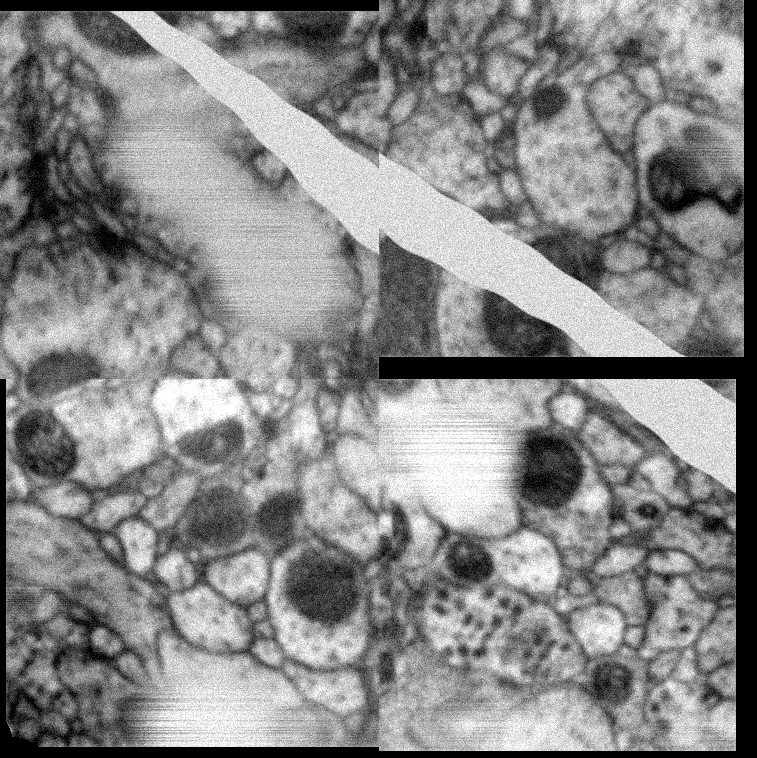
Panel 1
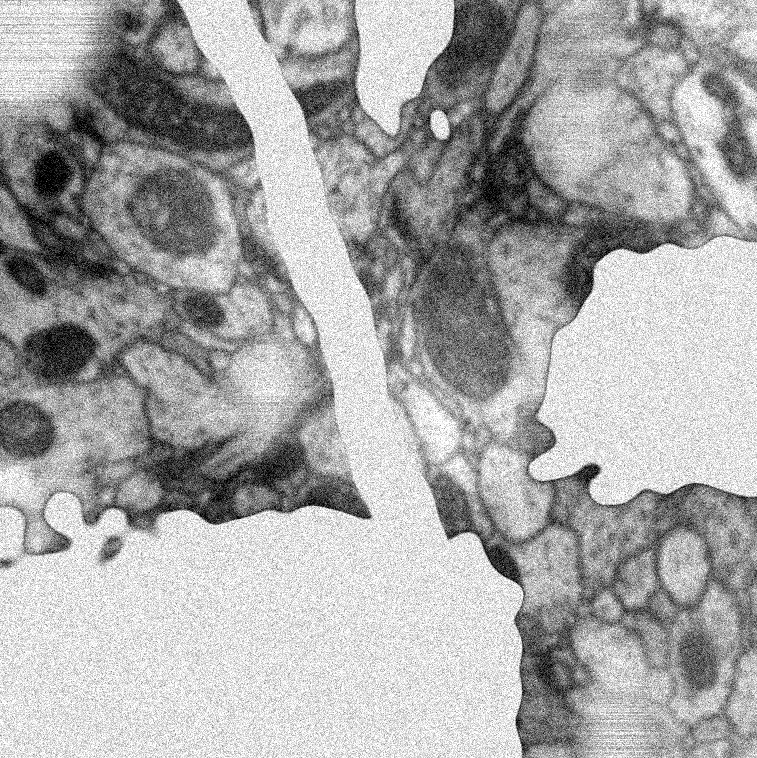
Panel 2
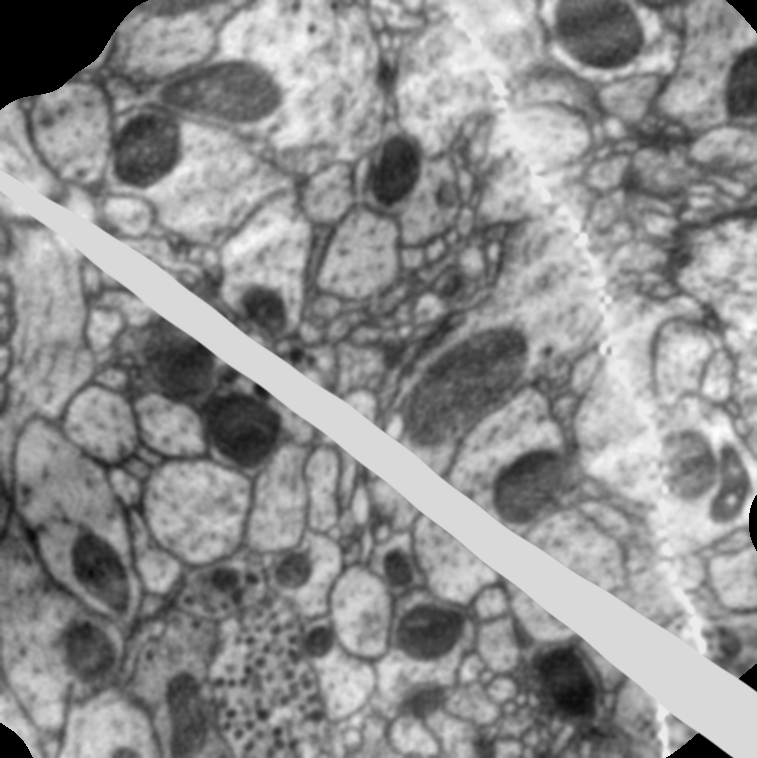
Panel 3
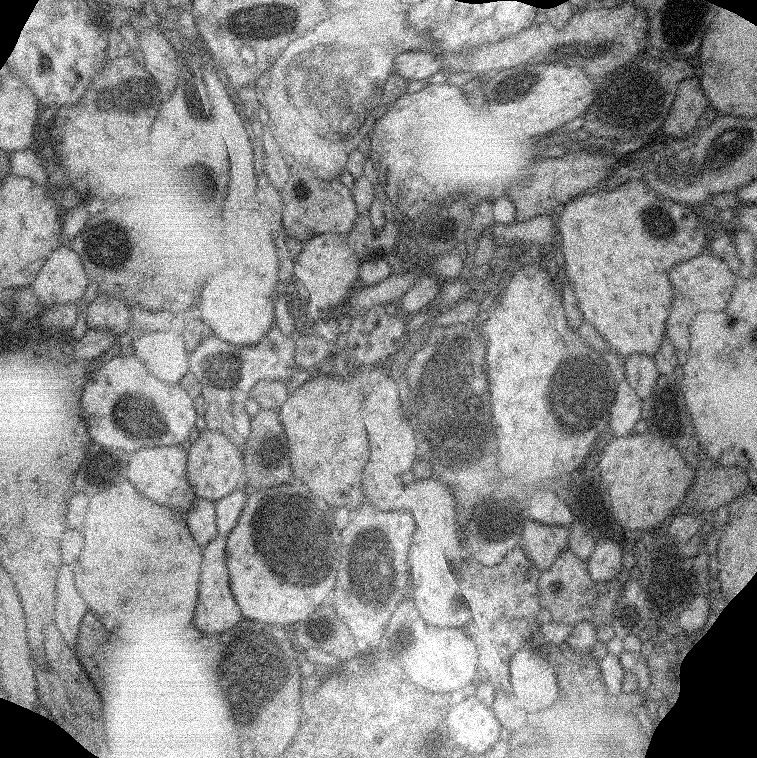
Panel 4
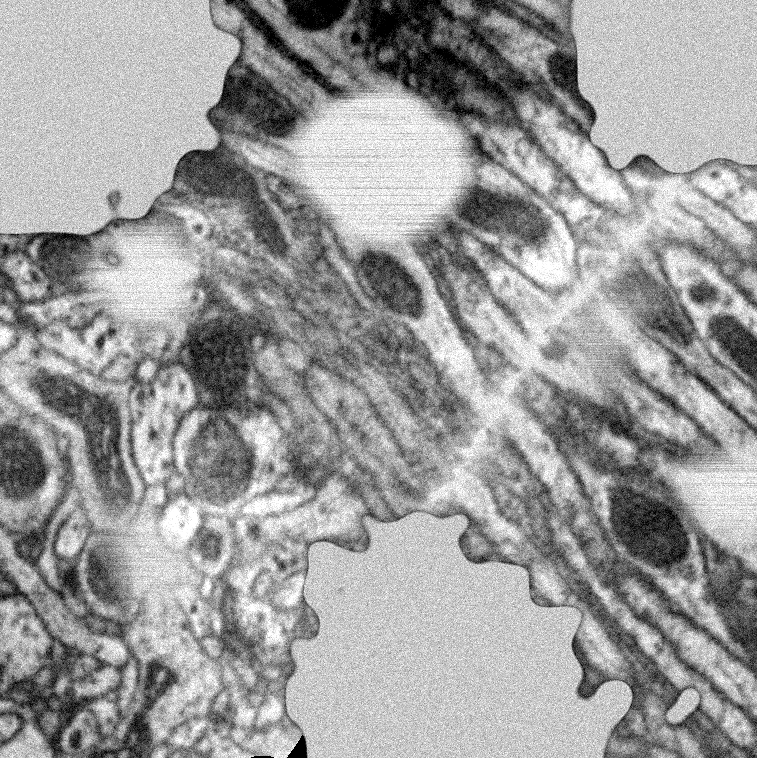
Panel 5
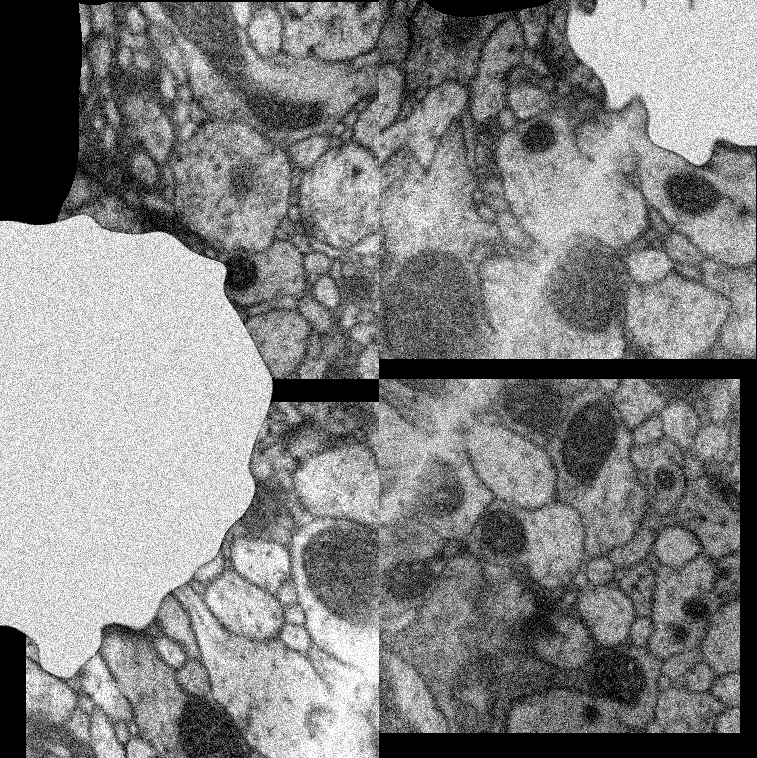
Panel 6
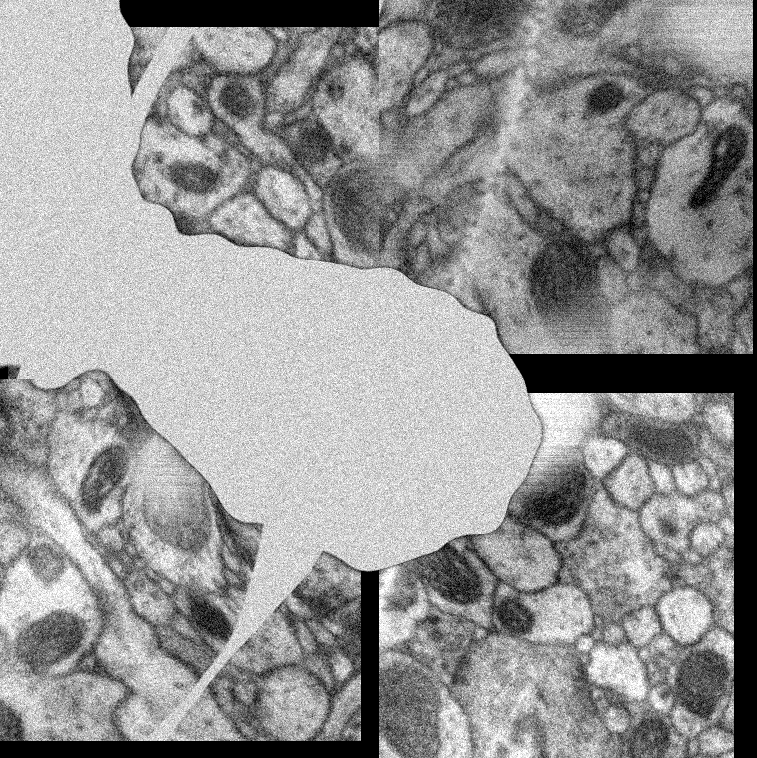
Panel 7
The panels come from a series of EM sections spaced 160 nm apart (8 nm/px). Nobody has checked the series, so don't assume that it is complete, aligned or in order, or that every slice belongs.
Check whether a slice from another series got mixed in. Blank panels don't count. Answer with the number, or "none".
5

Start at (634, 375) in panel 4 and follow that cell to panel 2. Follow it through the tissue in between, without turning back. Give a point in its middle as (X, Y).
(719, 225)

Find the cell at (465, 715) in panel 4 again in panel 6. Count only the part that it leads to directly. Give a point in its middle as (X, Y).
(609, 613)

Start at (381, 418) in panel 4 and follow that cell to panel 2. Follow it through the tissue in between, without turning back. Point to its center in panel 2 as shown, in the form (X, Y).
(439, 434)

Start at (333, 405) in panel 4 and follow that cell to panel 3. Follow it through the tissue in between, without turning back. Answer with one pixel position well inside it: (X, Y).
(279, 521)

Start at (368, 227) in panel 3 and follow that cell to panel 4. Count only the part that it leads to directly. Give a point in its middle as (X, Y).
(327, 271)

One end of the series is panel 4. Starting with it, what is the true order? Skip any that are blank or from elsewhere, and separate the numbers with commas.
4, 7, 2, 6, 1, 3

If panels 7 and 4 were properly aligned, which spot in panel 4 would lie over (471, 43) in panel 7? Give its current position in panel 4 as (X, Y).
(599, 127)

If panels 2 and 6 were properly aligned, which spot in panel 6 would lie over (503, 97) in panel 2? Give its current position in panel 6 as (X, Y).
(500, 84)

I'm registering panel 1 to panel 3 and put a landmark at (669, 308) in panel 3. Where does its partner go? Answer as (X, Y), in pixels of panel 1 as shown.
(567, 86)

